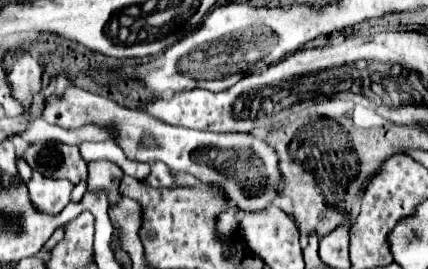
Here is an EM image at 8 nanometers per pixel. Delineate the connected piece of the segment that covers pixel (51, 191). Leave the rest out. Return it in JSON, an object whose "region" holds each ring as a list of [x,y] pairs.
{"region":[[[36,170],[32,172],[32,178],[26,182],[26,186],[30,190],[32,202],[38,206],[38,210],[42,210],[46,214],[62,212],[64,206],[68,206],[70,194],[74,188],[74,184],[68,180],[46,178]]]}

